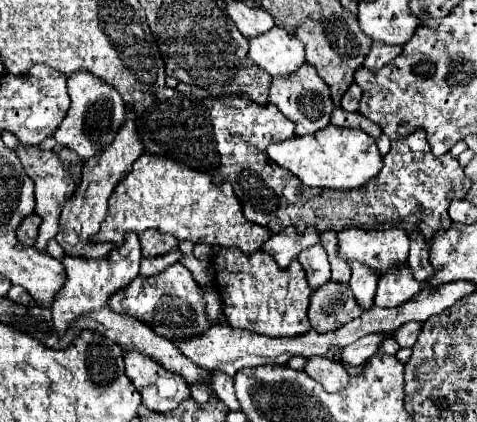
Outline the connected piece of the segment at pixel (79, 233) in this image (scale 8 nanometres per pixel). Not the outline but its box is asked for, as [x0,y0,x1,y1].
[56,111,144,255]

